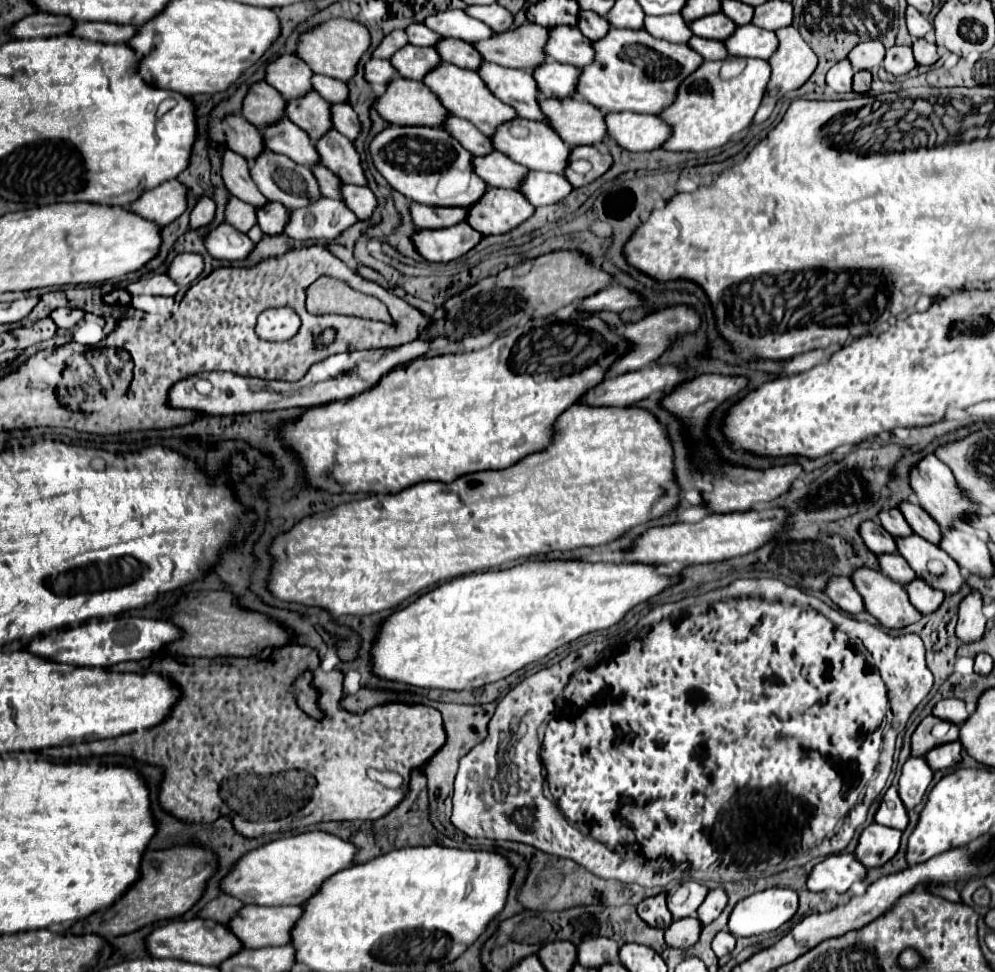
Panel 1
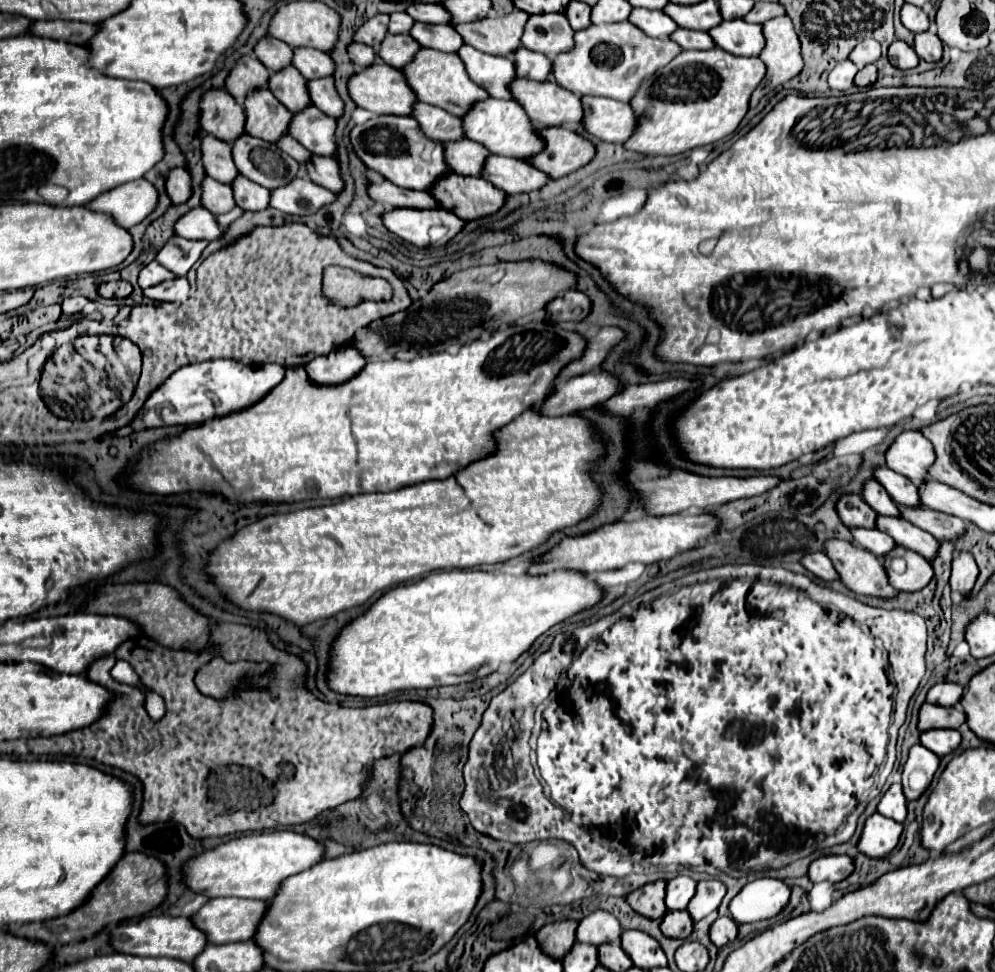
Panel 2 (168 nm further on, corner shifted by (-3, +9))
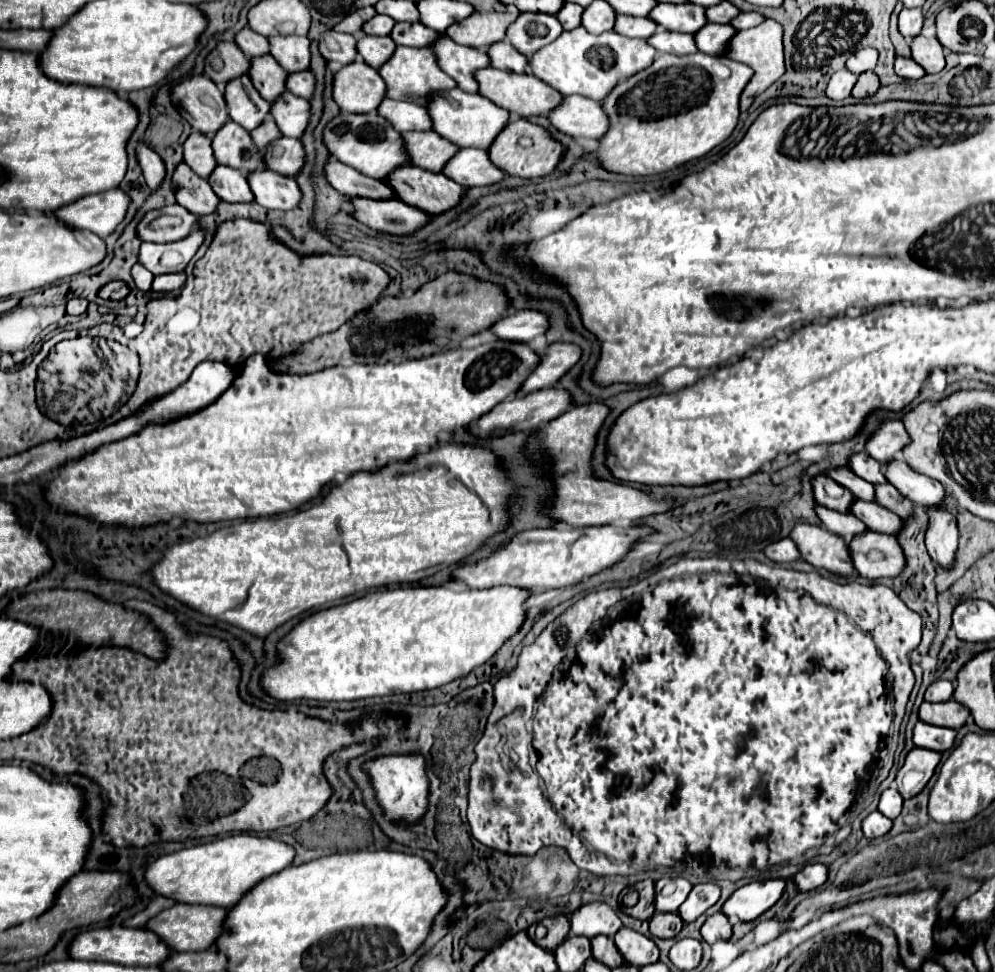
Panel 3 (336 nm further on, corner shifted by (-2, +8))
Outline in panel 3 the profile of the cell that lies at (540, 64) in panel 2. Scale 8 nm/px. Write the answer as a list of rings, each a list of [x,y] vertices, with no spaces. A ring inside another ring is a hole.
[[[497,41],[495,45],[489,45],[487,49],[491,67],[503,69],[503,71],[513,71],[513,73],[525,73],[527,69],[527,57],[519,55],[517,49],[509,41]],[[517,67],[517,69],[515,69]]]

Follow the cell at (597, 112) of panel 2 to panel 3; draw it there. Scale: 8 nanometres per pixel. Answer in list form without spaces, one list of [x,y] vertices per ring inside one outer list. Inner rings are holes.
[[[567,95],[563,101],[547,115],[549,123],[571,137],[585,137],[585,139],[601,139],[609,129],[609,121],[601,105],[593,99],[581,95]]]

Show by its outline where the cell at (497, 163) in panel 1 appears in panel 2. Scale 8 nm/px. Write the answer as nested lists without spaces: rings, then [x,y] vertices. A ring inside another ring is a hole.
[[[460,140],[446,144],[446,162],[448,166],[462,176],[480,176],[484,160],[490,156],[486,148],[480,148],[474,140]]]

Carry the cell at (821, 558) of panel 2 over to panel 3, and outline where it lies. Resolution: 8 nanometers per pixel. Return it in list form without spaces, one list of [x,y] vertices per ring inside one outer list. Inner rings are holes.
[[[779,539],[779,541],[773,541],[771,545],[765,545],[763,555],[769,557],[771,561],[777,561],[777,563],[799,559],[799,551],[797,551],[797,547],[795,547],[795,543],[791,539],[789,541]]]

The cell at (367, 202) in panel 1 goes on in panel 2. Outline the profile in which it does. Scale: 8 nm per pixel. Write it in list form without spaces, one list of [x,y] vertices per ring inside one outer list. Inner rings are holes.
[[[314,156],[308,164],[306,164],[306,172],[308,178],[328,190],[332,190],[334,194],[344,190],[344,180],[340,174],[340,166],[336,160],[330,160],[326,156]]]

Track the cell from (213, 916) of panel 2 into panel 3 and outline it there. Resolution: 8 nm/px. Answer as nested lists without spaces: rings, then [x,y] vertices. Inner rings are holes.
[[[177,903],[169,909],[163,909],[155,917],[151,917],[145,923],[145,929],[155,931],[171,951],[203,951],[203,949],[211,949],[215,939],[221,935],[225,915],[227,915],[227,909],[221,909],[221,907]]]

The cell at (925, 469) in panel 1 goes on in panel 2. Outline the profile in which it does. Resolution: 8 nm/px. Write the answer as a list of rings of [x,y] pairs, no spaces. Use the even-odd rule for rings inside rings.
[[[902,432],[886,452],[886,464],[894,472],[910,478],[918,488],[928,480],[928,468],[936,462],[932,442],[920,432]]]

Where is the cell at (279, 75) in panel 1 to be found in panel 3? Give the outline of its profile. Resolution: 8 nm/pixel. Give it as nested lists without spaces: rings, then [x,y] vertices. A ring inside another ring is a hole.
[[[245,27],[235,35],[235,43],[239,45],[239,49],[243,51],[245,57],[259,57],[263,53],[269,53],[269,43],[263,35],[255,33],[253,29]]]

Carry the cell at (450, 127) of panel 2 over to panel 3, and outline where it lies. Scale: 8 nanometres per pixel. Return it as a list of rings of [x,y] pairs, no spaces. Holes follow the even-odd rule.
[[[383,99],[377,113],[381,117],[387,117],[391,127],[399,133],[403,133],[403,131],[429,131],[431,129],[431,119],[427,115],[427,109],[419,107],[415,103]]]

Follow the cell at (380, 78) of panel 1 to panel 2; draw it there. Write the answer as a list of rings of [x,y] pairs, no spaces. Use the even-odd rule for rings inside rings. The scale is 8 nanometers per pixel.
[[[354,42],[354,44],[348,46],[348,54],[350,54],[350,58],[352,58],[352,62],[354,62],[354,66],[356,66],[358,72],[362,72],[364,68],[372,66],[374,60],[376,60],[374,48],[370,48],[366,44],[358,44],[358,42]]]

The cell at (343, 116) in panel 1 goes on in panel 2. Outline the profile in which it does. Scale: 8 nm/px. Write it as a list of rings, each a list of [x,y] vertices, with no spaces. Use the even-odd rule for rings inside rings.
[[[318,78],[318,80],[310,80],[308,82],[308,90],[310,90],[310,98],[312,104],[316,108],[320,108],[324,114],[332,116],[332,118],[342,118],[344,114],[344,100],[340,98],[336,86],[334,86],[334,78]]]

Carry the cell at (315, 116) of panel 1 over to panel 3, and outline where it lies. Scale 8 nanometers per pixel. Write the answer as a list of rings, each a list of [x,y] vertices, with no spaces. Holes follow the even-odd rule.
[[[271,55],[253,57],[251,69],[249,69],[247,75],[251,77],[251,83],[255,85],[259,95],[269,103],[275,101],[277,95],[281,95],[285,91],[287,71],[283,71]]]

